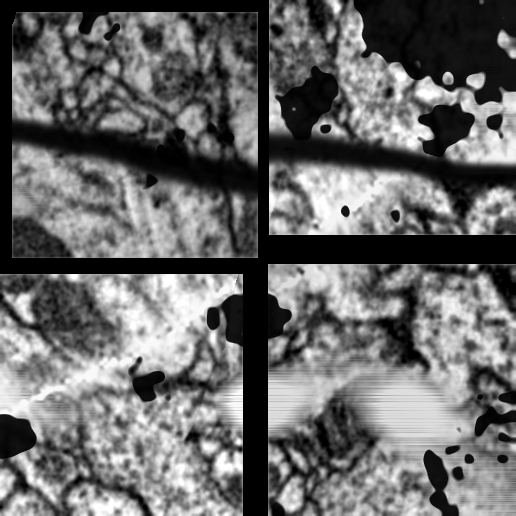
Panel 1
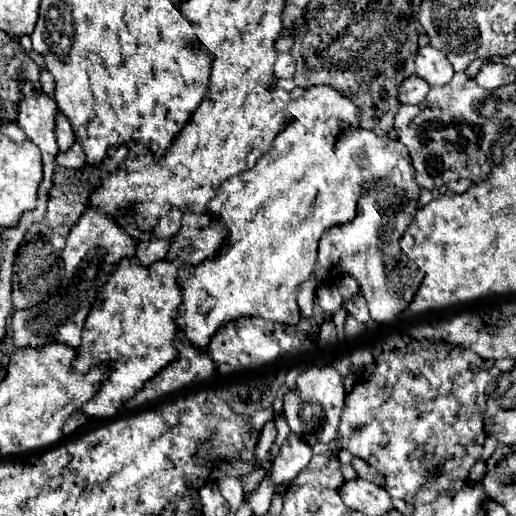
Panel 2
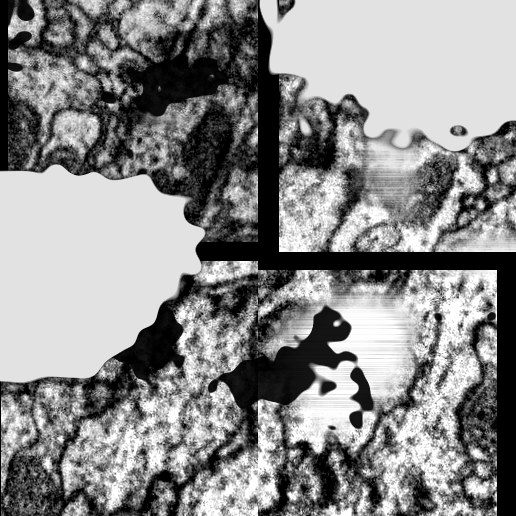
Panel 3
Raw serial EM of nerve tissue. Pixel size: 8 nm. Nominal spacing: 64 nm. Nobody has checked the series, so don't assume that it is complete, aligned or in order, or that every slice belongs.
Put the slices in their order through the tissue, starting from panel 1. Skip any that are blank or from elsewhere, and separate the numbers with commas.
1, 2, 3

